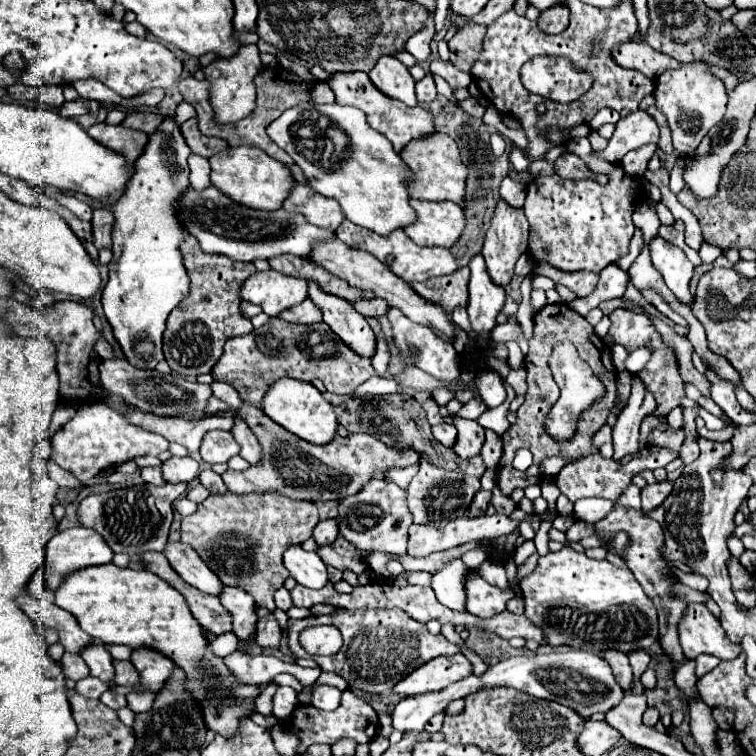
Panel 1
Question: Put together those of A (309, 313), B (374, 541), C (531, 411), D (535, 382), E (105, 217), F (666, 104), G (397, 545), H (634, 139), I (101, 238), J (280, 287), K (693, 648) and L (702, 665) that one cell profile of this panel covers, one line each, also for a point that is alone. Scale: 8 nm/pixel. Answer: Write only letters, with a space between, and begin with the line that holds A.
A
B G
C D
E I
F
H
J
K
L

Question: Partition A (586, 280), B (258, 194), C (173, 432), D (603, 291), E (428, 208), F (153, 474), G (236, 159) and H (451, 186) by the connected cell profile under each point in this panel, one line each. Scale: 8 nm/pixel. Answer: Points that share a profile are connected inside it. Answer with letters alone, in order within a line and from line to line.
A
B G
C
D
E
F
H

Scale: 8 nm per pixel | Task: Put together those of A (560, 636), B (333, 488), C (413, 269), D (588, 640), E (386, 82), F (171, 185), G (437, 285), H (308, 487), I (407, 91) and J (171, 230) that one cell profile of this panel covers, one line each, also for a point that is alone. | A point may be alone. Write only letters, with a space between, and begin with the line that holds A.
A D
B H
C
E I
F J
G

